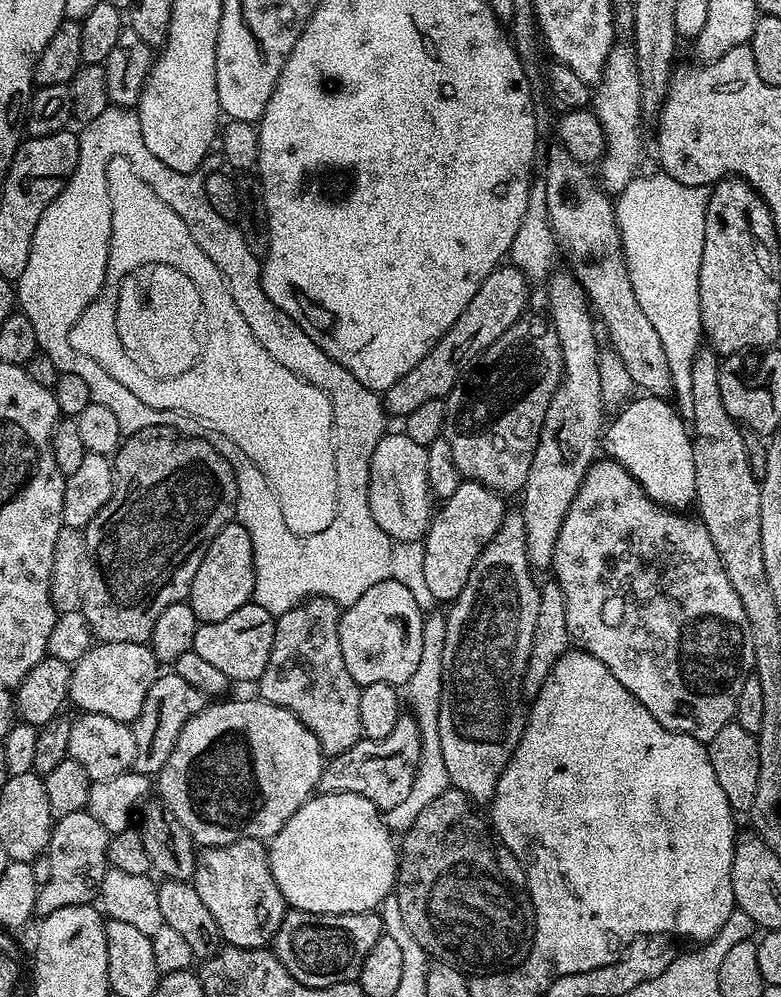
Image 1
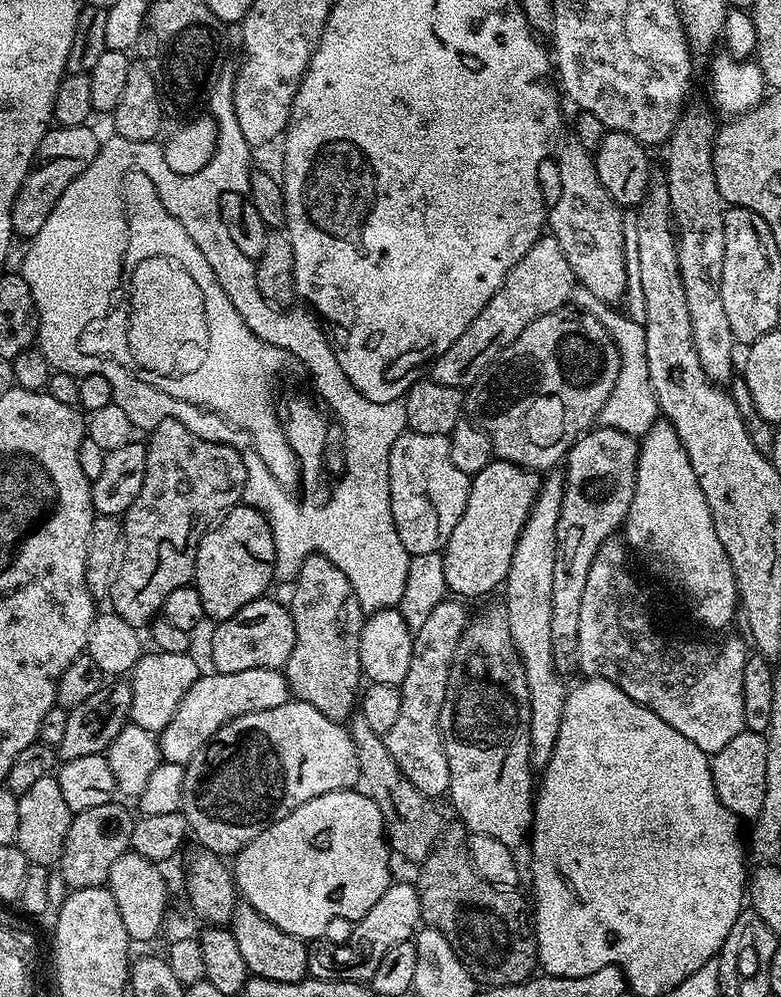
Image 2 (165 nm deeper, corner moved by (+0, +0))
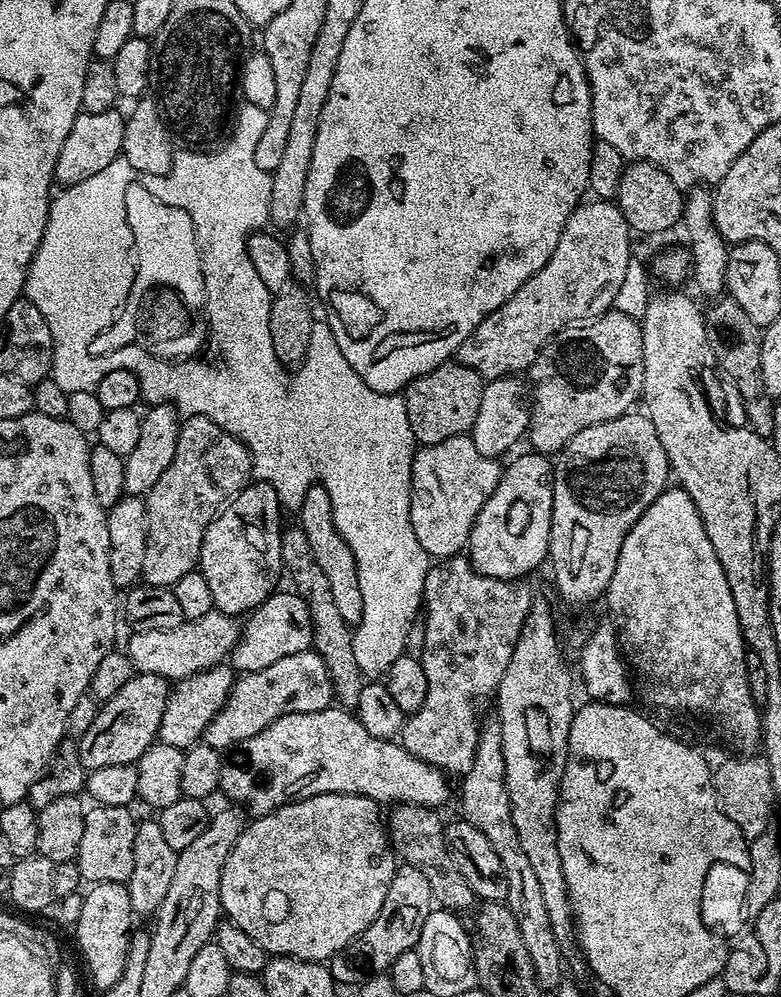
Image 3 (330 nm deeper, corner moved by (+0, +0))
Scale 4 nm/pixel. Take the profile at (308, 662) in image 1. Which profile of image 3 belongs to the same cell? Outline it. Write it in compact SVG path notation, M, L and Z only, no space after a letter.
M314 484L310 490L306 490L298 509L298 515L300 515L299 527L304 529L306 538L310 538L310 546L322 574L330 578L330 590L334 590L334 603L338 606L338 611L342 614L342 618L346 618L350 626L359 624L364 616L364 599L362 598L362 586L358 586L356 559L350 546L346 546L342 534L338 534L334 526L330 494L326 494L322 485Z

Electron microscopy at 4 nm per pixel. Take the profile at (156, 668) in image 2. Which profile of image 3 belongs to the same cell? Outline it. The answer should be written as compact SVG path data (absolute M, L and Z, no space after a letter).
M231 663L215 664L206 672L199 672L188 676L184 680L175 681L174 687L169 691L166 710L162 710L160 723L159 743L169 744L181 750L187 750L203 737L206 726L224 708L225 702L233 684L238 679Z

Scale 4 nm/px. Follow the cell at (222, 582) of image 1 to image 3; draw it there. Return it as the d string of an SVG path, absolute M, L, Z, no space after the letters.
M252 482L210 522L202 542L198 570L210 585L215 611L240 618L252 613L277 591L276 579L282 576L280 512L282 505L274 486Z

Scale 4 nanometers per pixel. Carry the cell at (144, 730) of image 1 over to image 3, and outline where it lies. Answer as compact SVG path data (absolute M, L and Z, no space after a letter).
M314 650L290 654L278 662L266 666L266 670L243 673L233 684L228 700L218 714L206 726L202 740L211 748L231 750L246 738L262 734L270 722L286 714L317 712L333 703L332 683L326 670L326 662Z

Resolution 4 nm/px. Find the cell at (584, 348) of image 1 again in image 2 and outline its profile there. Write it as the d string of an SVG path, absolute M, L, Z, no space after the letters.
M548 474L543 477L540 492L536 495L534 506L526 518L526 526L522 526L522 534L518 538L518 546L514 550L514 558L510 558L508 579L502 592L508 595L506 611L508 613L508 629L510 638L516 647L516 653L526 674L526 686L530 698L530 742L532 743L532 767L542 770L548 765L554 742L558 738L558 726L564 713L566 687L554 666L552 643L550 642L550 594L554 587L554 562L556 561L556 543L558 542L558 518L562 514L562 498L564 497L564 478L560 474Z

